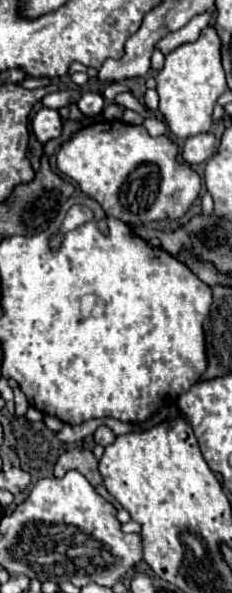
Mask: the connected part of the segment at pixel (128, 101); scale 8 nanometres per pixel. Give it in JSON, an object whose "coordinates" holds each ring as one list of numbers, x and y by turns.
{"coordinates":[[129,92,118,94,114,101,117,105,122,106,125,109,131,109,140,113,144,118,155,117,154,113,148,111,148,109]]}

